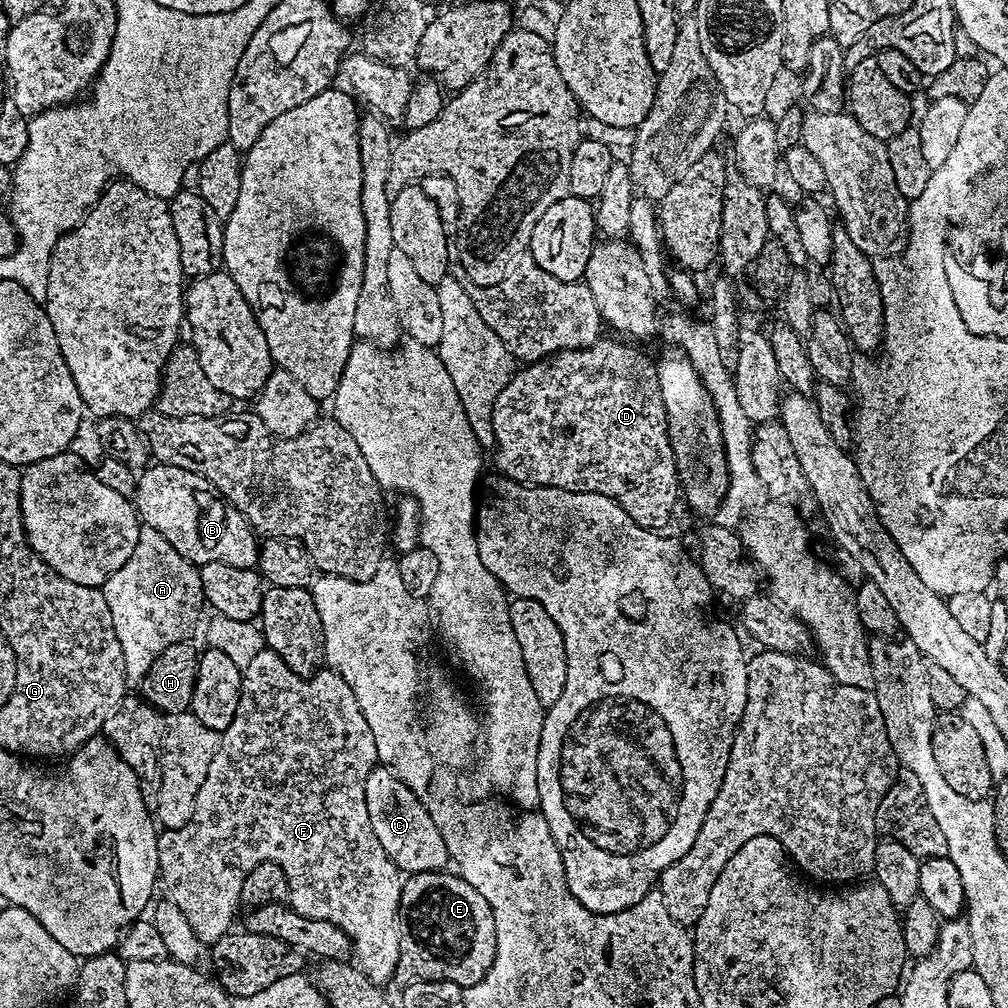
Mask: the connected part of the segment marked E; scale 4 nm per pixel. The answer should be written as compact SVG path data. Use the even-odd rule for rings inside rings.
M455 871L413 872L404 880L400 899L400 953L394 977L397 985L413 984L418 980L445 980L466 989L482 982L486 970L494 962L496 927L490 902L470 886Z

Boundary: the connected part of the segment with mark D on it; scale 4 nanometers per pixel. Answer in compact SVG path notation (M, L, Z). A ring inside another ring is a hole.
M601 338L590 348L570 348L554 352L543 360L531 361L530 370L521 367L518 370L518 378L514 378L514 384L512 384L514 388L504 388L502 398L496 399L502 400L502 408L500 408L498 401L494 402L492 429L494 432L498 432L498 437L502 436L502 440L496 440L496 442L502 442L502 446L494 446L495 471L510 480L518 479L520 472L522 472L522 484L531 484L541 488L565 488L571 492L598 492L620 504L622 510L626 510L626 514L630 514L630 518L634 518L634 522L638 526L653 530L663 529L662 526L671 518L676 503L682 500L682 484L680 488L681 473L678 471L676 451L672 448L672 442L668 434L668 415L662 400L662 390L658 382L656 365L657 361L655 359L651 360L646 353L639 352L638 349L631 348L630 345L623 344L620 340ZM562 382L566 382L568 388L554 388L554 386L560 386Z

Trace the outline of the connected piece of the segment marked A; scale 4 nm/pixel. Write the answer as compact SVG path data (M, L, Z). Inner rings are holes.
M145 524L140 527L138 544L133 554L120 570L116 570L107 579L101 587L101 592L110 607L115 634L118 635L118 642L122 645L127 680L132 686L144 680L151 663L166 646L177 644L178 641L190 636L189 633L193 630L205 601L199 569L182 558L162 534Z

